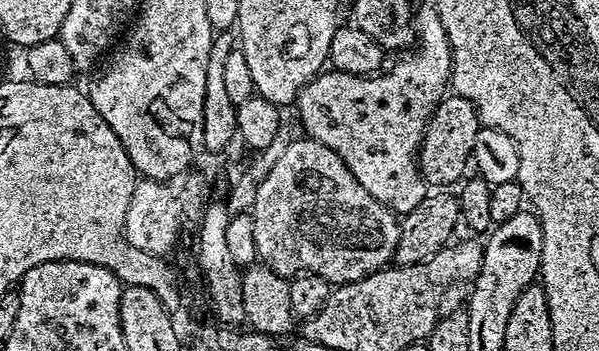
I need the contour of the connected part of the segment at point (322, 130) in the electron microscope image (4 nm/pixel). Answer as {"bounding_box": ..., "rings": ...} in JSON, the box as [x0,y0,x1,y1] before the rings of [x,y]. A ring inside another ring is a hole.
{"bounding_box":[296,17,450,216],"rings":[[[429,17],[423,20],[422,30],[420,26],[422,51],[419,54],[400,59],[390,71],[387,69],[377,76],[319,73],[303,90],[298,91],[296,99],[298,118],[306,129],[303,131],[314,141],[327,146],[331,152],[337,154],[347,174],[354,179],[357,189],[367,199],[375,198],[380,205],[395,210],[398,216],[412,212],[428,194],[428,187],[420,177],[416,165],[416,149],[422,141],[428,120],[434,114],[434,107],[447,93],[450,80],[450,46],[446,40],[446,33],[443,32],[437,17]]]}

